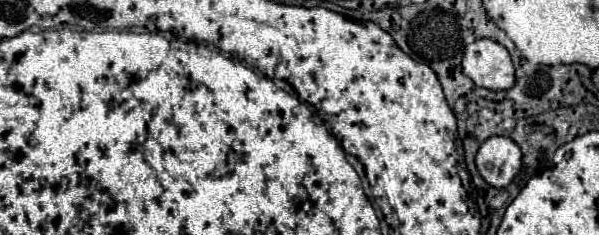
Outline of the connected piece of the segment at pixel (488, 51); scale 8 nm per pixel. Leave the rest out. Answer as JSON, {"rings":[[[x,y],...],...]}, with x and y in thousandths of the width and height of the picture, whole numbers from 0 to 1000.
{"rings":[[[803,162],[776,204],[773,315],[800,374],[850,383],[860,357],[860,298],[850,221],[826,170]]]}

